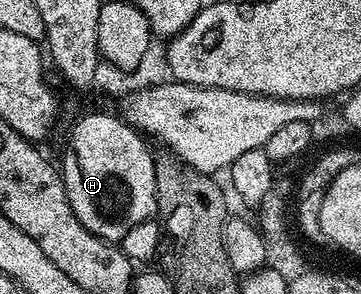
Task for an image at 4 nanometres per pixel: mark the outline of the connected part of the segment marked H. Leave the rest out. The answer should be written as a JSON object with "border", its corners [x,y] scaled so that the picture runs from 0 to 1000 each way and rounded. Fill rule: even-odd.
{"border":[[[299,378],[241,381],[238,395],[224,395],[205,415],[202,439],[191,449],[180,561],[166,561],[163,582],[180,616],[197,714],[208,714],[208,741],[219,741],[219,755],[230,755],[230,769],[241,769],[252,796],[305,823],[332,823],[352,782],[363,782],[385,755],[427,745],[438,718],[427,520],[399,490],[404,480],[393,452],[349,422],[332,391],[305,388]]]}

